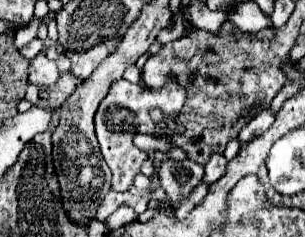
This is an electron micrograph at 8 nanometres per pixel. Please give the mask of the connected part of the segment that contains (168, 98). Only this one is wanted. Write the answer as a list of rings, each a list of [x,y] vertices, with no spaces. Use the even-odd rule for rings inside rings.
[[[126,79],[114,81],[114,85],[110,87],[110,93],[98,107],[96,119],[94,119],[102,157],[112,171],[112,183],[110,183],[112,191],[128,191],[134,177],[140,173],[142,163],[150,157],[150,151],[138,149],[134,145],[134,137],[138,133],[146,133],[156,139],[170,141],[176,131],[176,119],[184,103],[186,103],[186,89],[178,83],[166,83],[160,89],[150,89],[150,87],[140,87],[138,83],[130,83]],[[152,109],[160,109],[164,113],[164,121],[154,121],[150,117]]]

